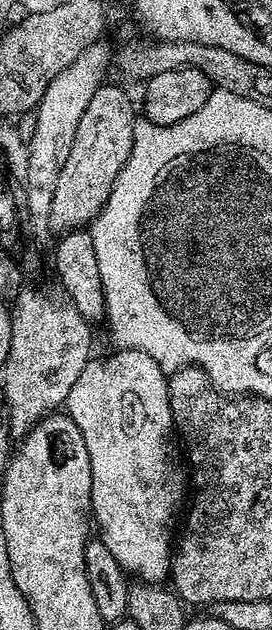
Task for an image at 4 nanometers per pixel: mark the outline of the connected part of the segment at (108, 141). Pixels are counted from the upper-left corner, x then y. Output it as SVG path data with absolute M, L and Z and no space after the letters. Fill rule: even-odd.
M103 85L96 89L76 127L72 149L59 173L56 193L52 198L51 232L76 231L93 223L108 201L120 169L124 169L132 153L135 122L134 103L124 88Z

